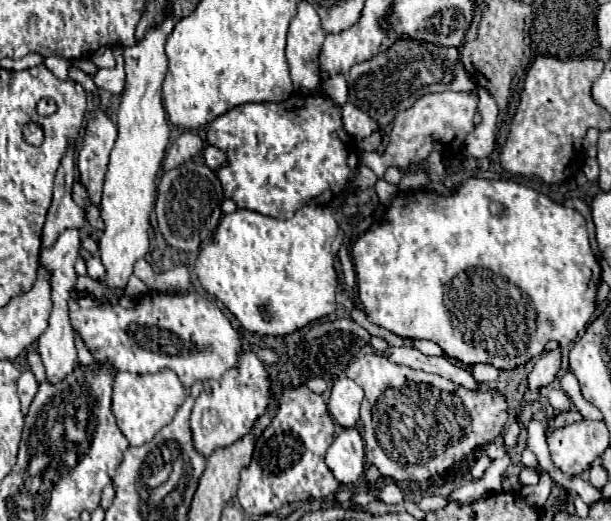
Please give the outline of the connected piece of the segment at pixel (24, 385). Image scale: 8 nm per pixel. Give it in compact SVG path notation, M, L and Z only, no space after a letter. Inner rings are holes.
M31 371L21 373L21 377L19 377L19 397L21 397L23 415L27 415L27 409L33 401L33 397L35 397L35 393L37 393L37 381L35 381L33 373Z

